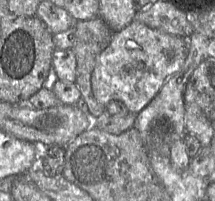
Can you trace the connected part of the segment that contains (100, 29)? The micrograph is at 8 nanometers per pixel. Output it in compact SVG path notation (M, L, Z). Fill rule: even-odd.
M99 16L90 20L76 21L74 26L75 42L72 49L77 64L75 83L81 92L82 104L87 106L93 118L99 118L106 112L106 108L93 94L91 74L98 56L110 44L114 32Z

